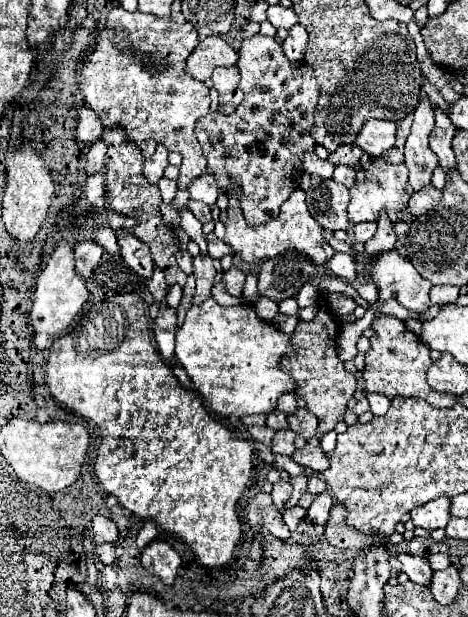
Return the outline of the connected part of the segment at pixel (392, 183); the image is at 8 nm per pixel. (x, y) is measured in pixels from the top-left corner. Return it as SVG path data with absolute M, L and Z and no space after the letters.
M371 158L367 164L363 164L357 170L357 182L351 188L351 200L349 200L349 206L347 206L349 222L353 222L353 224L375 222L381 208L387 210L391 222L397 222L397 220L413 222L413 216L407 210L403 210L407 206L407 202L409 202L411 192L413 190L411 190L409 180L407 180L407 168L405 168L405 164L393 166L393 164L385 162L383 158Z

